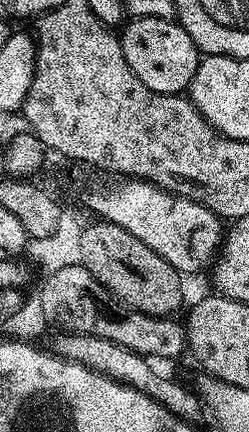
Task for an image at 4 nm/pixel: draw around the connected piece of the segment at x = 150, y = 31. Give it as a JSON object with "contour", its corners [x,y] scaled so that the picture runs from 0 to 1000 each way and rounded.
{"contour":[[[651,39],[518,42],[494,56],[474,88],[490,123],[506,132],[506,150],[538,160],[538,178],[554,178],[554,188],[570,188],[586,206],[618,206],[618,215],[655,220],[751,213],[811,123],[779,104],[779,95],[763,95],[763,76],[747,76],[747,67],[731,67],[719,51]]]}

